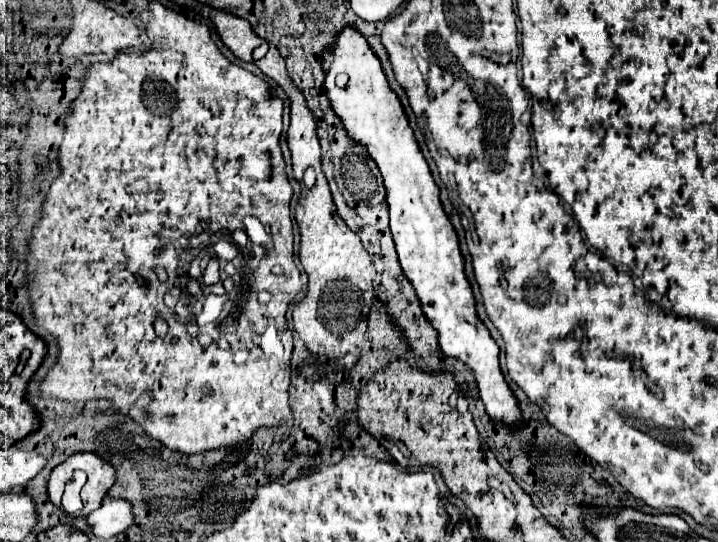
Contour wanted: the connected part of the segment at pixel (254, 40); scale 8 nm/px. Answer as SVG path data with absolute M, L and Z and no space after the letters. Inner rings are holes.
M214 8L212 24L214 24L218 36L222 38L222 42L234 52L234 56L238 56L244 62L246 62L246 58L252 58L252 50L264 42L264 38L260 38L252 30L248 20L238 18L230 12Z

